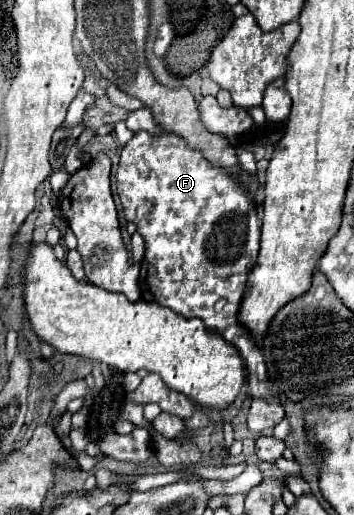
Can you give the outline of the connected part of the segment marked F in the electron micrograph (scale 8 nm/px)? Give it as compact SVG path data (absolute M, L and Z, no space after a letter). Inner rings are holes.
M137 131L121 151L121 161L117 169L117 195L121 199L125 219L133 221L137 225L137 231L145 239L145 257L141 261L139 277L141 299L169 307L177 315L187 319L197 317L205 323L207 329L221 333L223 339L233 343L247 361L251 395L269 397L263 353L251 333L239 321L239 307L245 293L247 277L259 253L261 221L257 217L257 205L261 205L265 195L263 191L259 191L259 183L247 171L241 171L239 177L245 181L243 187L251 191L251 197L245 195L245 189L235 181L233 175L229 177L229 173L225 173L223 169L209 165L207 159L203 159L201 151L187 147L179 135L151 135L149 131ZM219 283L221 295L215 289Z

